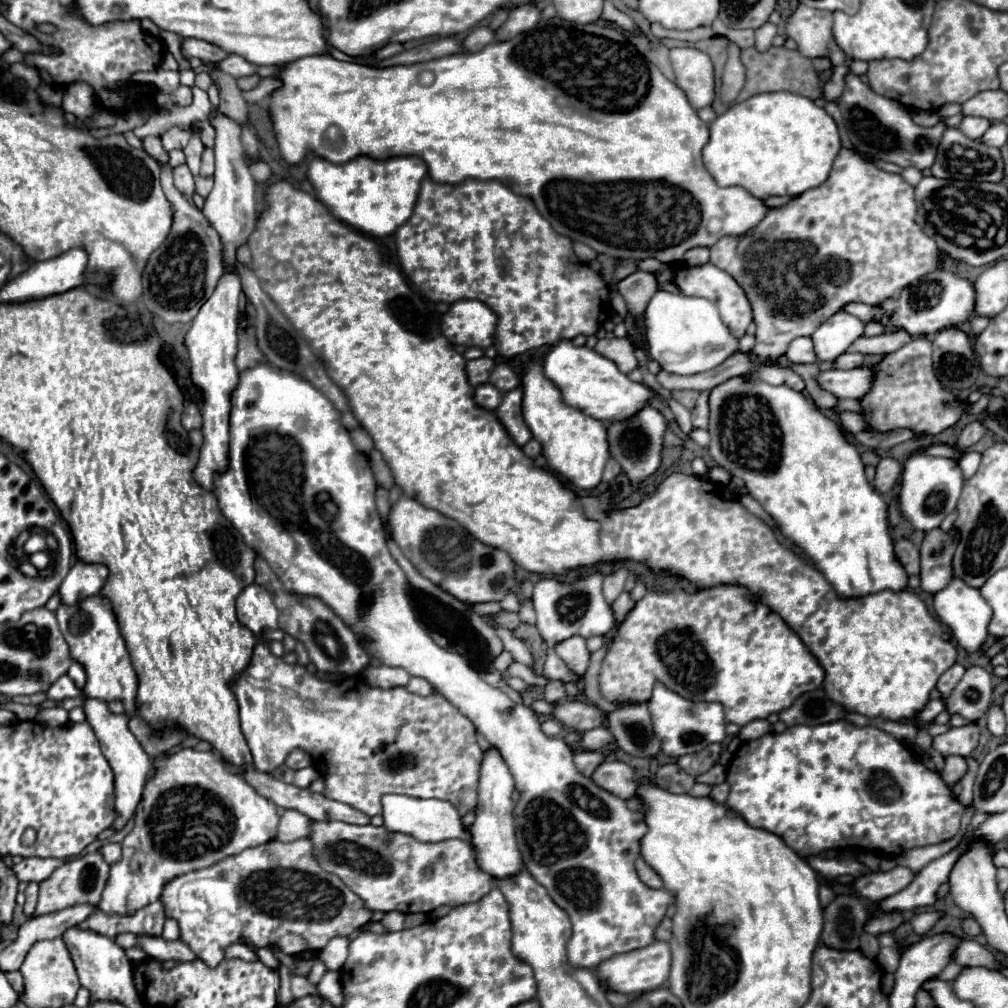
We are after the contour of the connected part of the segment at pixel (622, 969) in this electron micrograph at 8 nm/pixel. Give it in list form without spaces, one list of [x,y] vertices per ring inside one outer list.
[[[654,941],[642,949],[620,953],[602,961],[598,965],[598,979],[602,985],[608,987],[608,991],[638,995],[638,993],[646,993],[662,987],[662,983],[666,983],[668,979],[668,971],[670,971],[670,947],[664,941]]]

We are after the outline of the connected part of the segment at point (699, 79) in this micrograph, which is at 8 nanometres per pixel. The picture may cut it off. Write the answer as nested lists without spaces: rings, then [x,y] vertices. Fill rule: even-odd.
[[[694,47],[670,49],[670,61],[676,85],[686,93],[694,109],[712,105],[714,101],[714,69],[706,53]]]

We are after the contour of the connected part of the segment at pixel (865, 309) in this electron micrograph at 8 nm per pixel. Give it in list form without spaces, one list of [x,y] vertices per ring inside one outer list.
[[[848,303],[844,307],[844,311],[865,322],[879,321],[884,315],[884,311],[880,307],[870,307],[870,305],[864,305],[864,303]]]

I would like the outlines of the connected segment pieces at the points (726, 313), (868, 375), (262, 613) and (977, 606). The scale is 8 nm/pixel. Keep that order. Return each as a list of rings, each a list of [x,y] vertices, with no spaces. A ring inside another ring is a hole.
[[[706,263],[700,267],[684,267],[684,269],[682,269],[682,265],[674,265],[672,267],[672,283],[678,287],[680,295],[704,297],[704,299],[716,303],[724,325],[730,329],[730,333],[734,337],[740,339],[746,333],[746,327],[752,323],[752,307],[750,307],[744,291],[740,289],[740,285],[734,281],[732,275],[724,273],[722,269],[714,267],[712,263]]]
[[[860,367],[860,369],[850,369],[850,371],[824,371],[816,379],[818,385],[832,393],[838,399],[858,399],[868,393],[870,383],[872,383],[872,371],[870,367]]]
[[[248,585],[236,599],[236,617],[240,625],[250,629],[256,637],[266,629],[278,629],[278,609],[272,595],[262,585]]]
[[[952,579],[950,585],[942,591],[938,591],[934,595],[934,609],[938,613],[938,619],[950,627],[956,643],[968,651],[968,653],[976,653],[984,647],[986,639],[988,639],[988,621],[992,619],[992,609],[986,603],[986,599],[980,595],[978,589],[972,589],[970,585],[966,585],[960,579]]]

